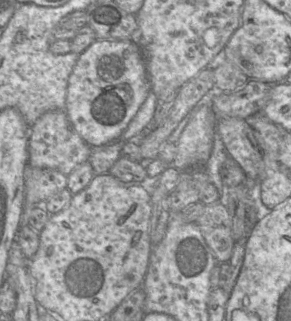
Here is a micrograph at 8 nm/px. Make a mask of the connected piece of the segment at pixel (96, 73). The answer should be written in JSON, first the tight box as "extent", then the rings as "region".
{"extent":[65,40,150,148],"region":[[[95,40],[84,52],[79,54],[69,76],[65,111],[81,138],[90,147],[97,148],[120,138],[150,91],[145,60],[136,40]]]}

